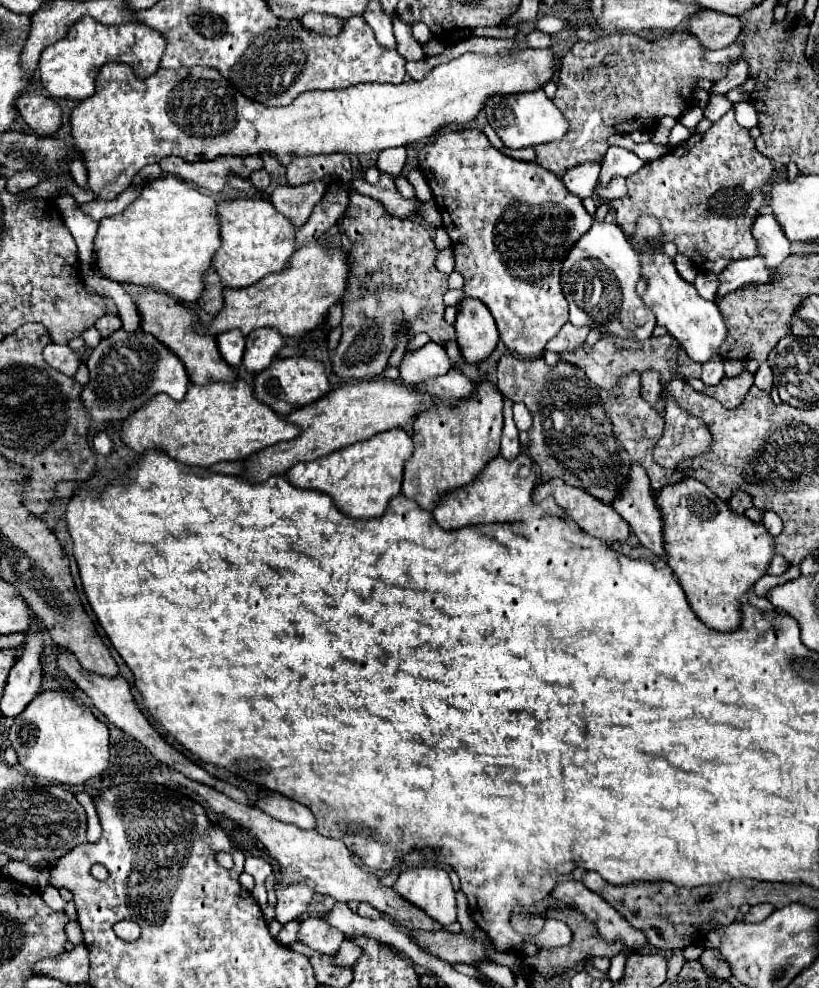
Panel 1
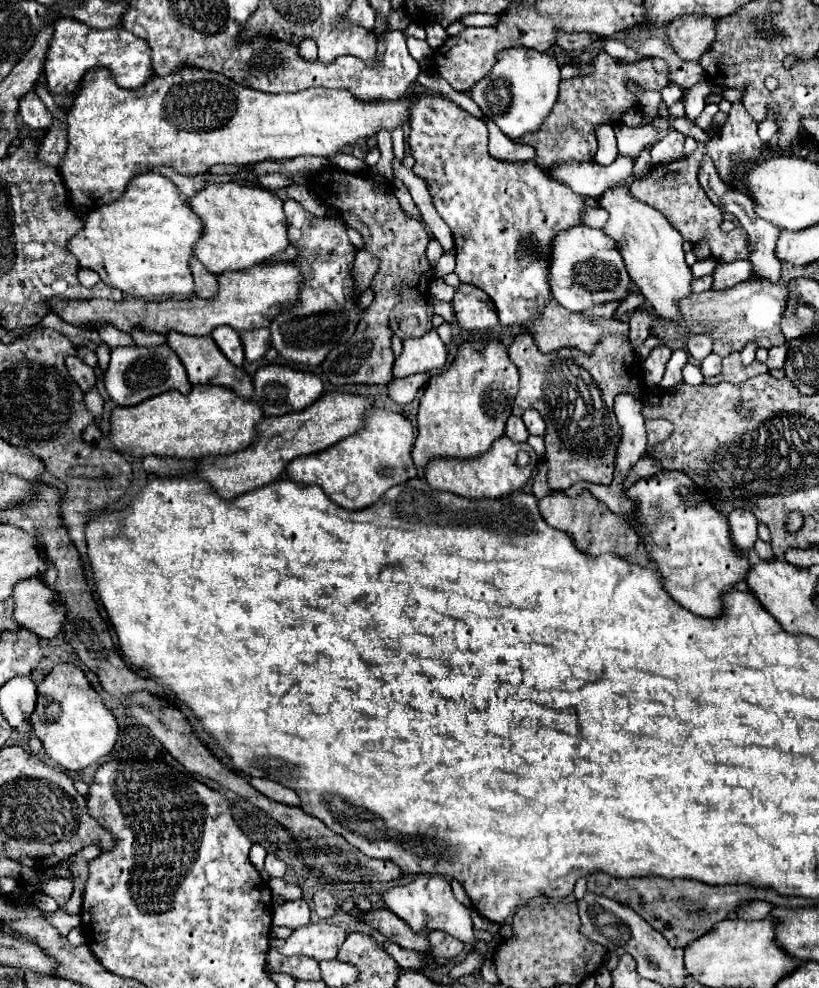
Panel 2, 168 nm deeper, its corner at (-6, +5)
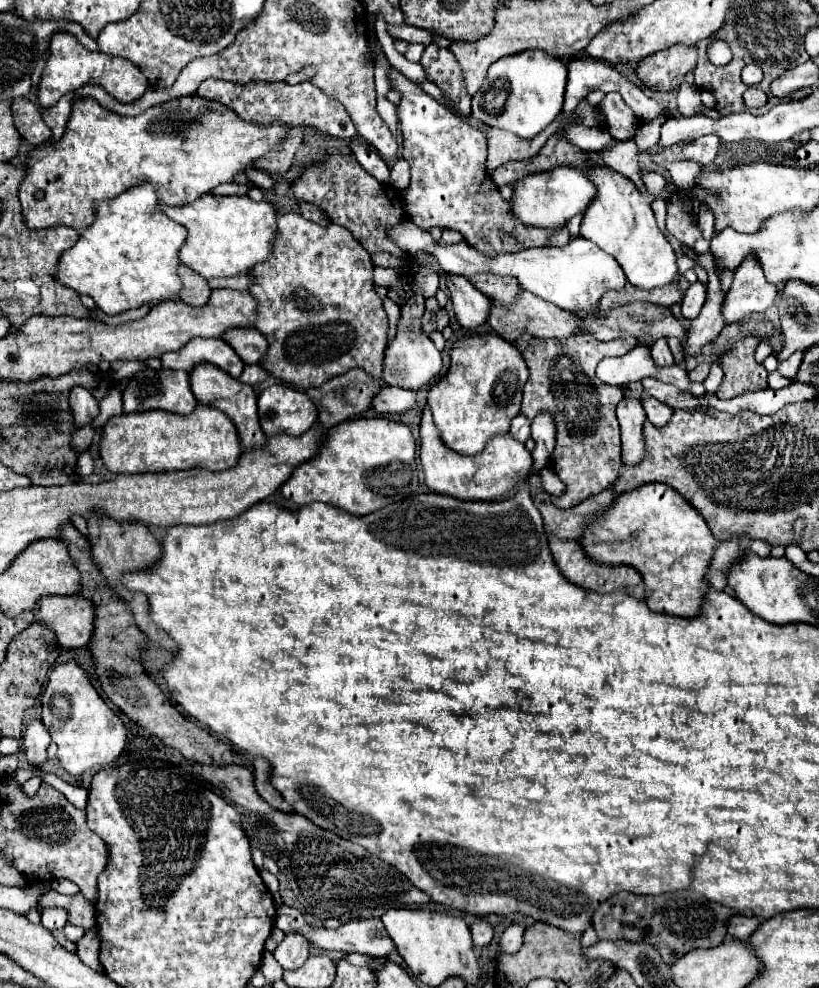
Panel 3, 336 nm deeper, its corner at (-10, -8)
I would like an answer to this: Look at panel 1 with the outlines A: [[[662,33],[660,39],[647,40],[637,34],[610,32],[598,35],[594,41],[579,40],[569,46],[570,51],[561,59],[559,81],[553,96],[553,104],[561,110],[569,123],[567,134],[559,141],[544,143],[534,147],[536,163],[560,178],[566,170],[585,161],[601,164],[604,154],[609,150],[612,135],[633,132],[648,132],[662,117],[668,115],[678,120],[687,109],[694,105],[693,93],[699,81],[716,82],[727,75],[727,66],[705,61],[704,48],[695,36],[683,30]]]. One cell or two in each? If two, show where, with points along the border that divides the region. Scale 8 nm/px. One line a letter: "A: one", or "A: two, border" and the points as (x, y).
A: one

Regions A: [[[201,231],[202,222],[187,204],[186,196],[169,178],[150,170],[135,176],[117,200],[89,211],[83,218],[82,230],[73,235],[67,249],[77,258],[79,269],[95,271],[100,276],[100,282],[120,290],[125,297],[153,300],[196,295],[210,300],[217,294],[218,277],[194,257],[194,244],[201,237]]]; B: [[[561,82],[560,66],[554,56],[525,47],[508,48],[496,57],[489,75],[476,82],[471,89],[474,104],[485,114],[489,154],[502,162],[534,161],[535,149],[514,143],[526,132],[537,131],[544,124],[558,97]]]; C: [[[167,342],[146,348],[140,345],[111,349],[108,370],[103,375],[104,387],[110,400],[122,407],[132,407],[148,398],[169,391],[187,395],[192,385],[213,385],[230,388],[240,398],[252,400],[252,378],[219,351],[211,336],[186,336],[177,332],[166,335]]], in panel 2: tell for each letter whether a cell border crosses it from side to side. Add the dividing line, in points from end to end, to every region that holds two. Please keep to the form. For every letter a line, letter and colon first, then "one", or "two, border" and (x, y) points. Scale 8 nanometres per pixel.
A: two, border (193, 257), (188, 261), (188, 267), (193, 280), (194, 294)
B: two, border (486, 118), (488, 117), (513, 141)
C: two, border (166, 344), (176, 353), (185, 370), (186, 378), (192, 384)

